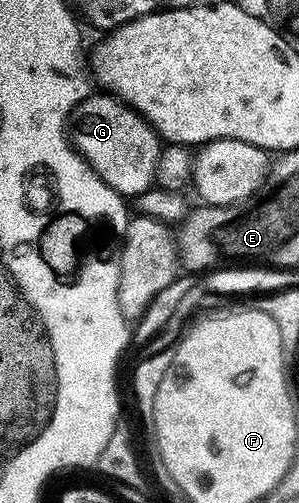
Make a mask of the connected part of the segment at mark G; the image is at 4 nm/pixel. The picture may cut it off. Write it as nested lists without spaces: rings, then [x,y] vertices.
[[[112,94],[88,96],[69,115],[69,138],[76,152],[123,198],[141,196],[157,182],[163,141],[150,124]]]

